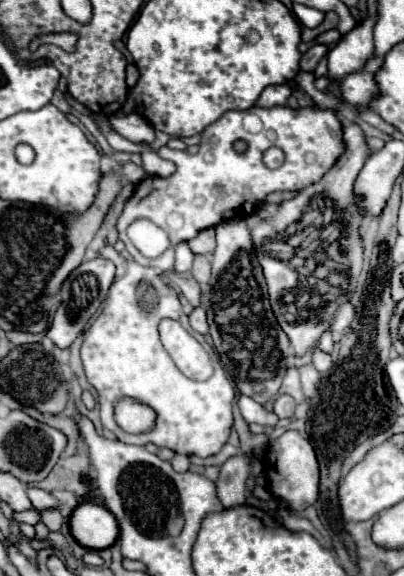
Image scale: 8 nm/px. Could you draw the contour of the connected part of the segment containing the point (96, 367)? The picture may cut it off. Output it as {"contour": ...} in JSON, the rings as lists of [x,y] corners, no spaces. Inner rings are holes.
{"contour":[[[104,245],[100,249],[100,257],[116,265],[116,279],[108,291],[102,313],[98,315],[98,319],[92,321],[84,335],[82,363],[88,383],[98,393],[102,425],[124,443],[154,443],[158,447],[168,447],[182,455],[198,455],[202,459],[216,455],[226,445],[234,423],[234,385],[222,367],[218,353],[212,345],[206,343],[204,335],[190,329],[176,291],[170,289],[154,269],[146,269],[136,261],[124,259],[112,245]],[[162,319],[174,319],[182,323],[182,327],[188,329],[190,335],[202,343],[214,363],[214,375],[210,379],[194,381],[178,371],[158,335],[158,323]],[[124,395],[144,401],[158,413],[154,431],[128,435],[116,425],[112,417],[112,405],[118,397]]]}

